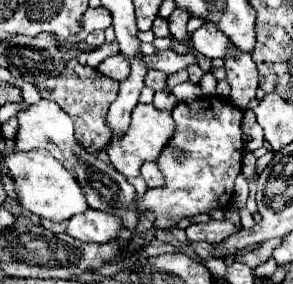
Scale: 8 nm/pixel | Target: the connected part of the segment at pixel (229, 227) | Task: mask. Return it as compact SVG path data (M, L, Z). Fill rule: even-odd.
M209 220L207 224L191 224L187 228L187 238L193 242L199 242L199 240L205 240L205 242L211 242L211 244L219 244L223 242L225 238L229 238L231 234L239 232L243 226L235 226L231 220Z

